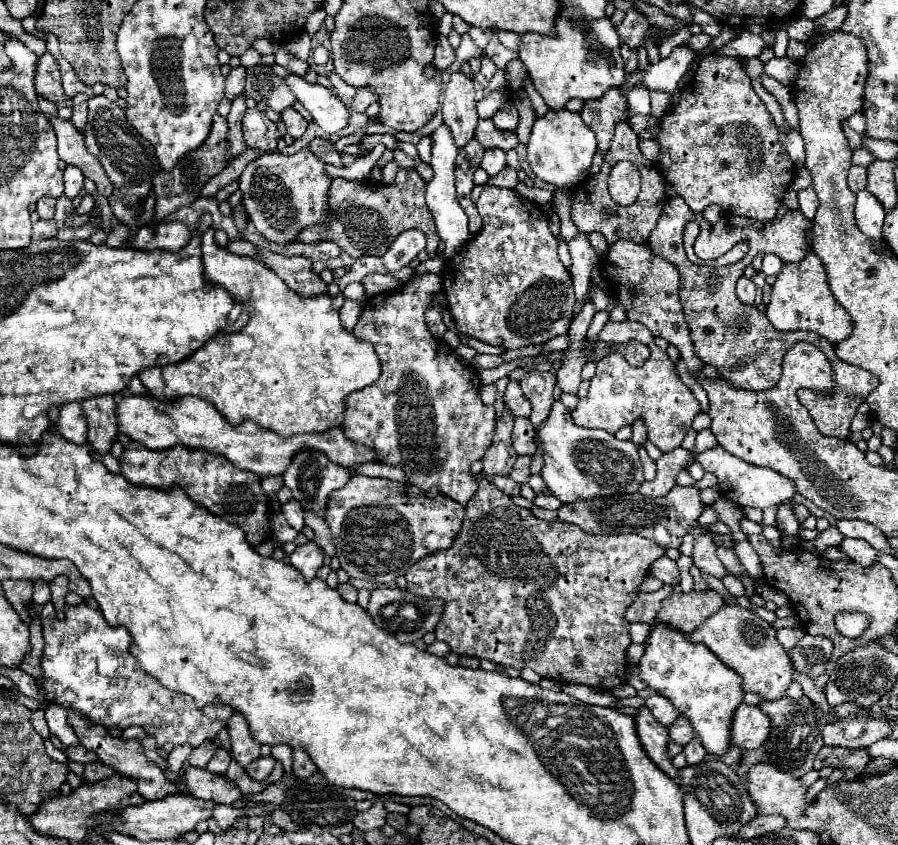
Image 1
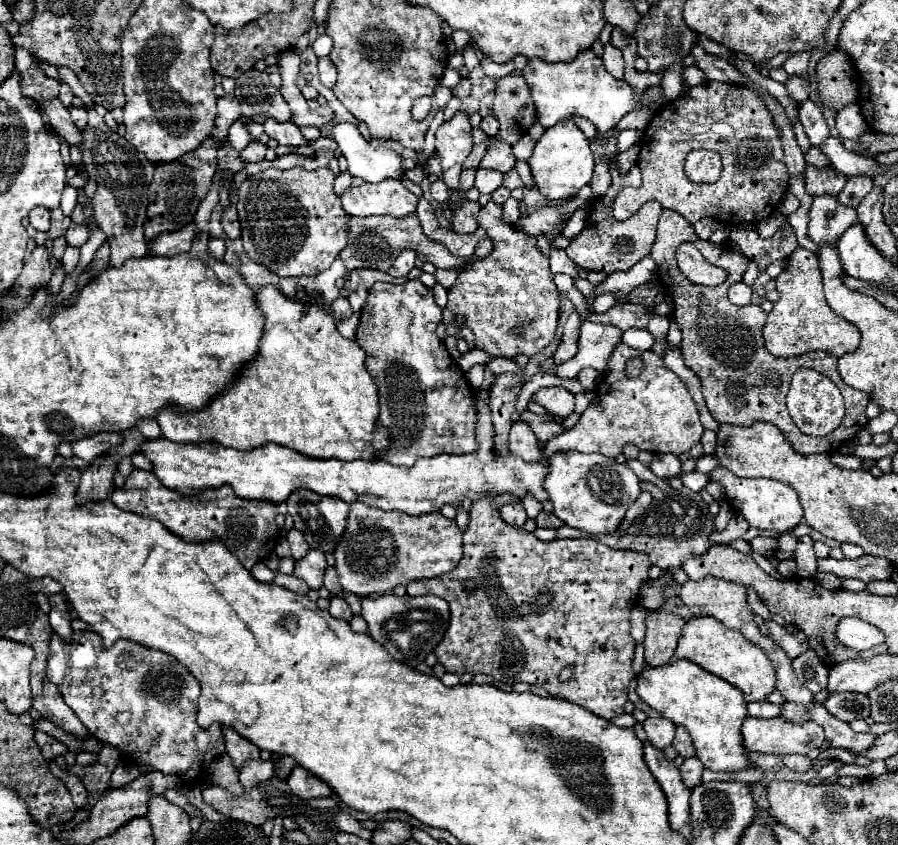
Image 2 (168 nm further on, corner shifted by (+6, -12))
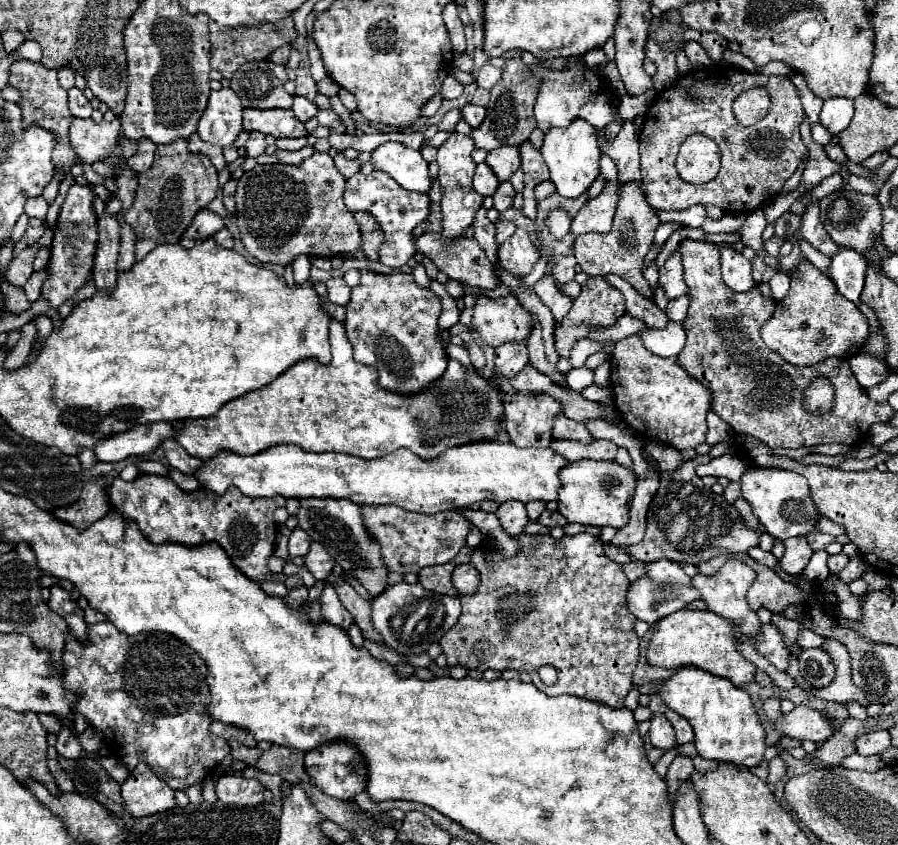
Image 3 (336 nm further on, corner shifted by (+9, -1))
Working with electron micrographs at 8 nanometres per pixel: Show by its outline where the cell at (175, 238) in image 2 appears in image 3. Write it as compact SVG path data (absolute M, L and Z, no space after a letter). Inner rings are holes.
M200 209L200 213L194 217L194 221L190 223L190 227L186 229L184 237L180 237L180 245L190 249L194 245L196 239L206 239L212 237L216 231L220 231L224 227L224 219L208 209Z

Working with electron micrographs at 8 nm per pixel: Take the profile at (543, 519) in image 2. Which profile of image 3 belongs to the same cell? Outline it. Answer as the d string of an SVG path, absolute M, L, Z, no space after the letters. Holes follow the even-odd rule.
M546 509L546 511L540 515L538 523L546 525L546 527L564 527L568 521L566 521L558 511L548 511L548 509Z

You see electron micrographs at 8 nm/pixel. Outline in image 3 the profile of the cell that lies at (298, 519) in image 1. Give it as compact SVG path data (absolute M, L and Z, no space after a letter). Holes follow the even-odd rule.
M292 529L290 533L290 541L288 541L288 553L290 557L304 557L310 545L310 537L306 537L306 533L302 533L302 529Z

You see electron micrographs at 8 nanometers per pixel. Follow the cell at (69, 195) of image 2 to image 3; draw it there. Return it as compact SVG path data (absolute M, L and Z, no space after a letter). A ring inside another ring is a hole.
M74 183L68 189L58 223L54 227L52 257L48 265L50 277L42 287L42 293L48 297L52 307L58 309L66 299L70 299L78 291L78 287L82 287L90 279L94 255L96 255L96 243L98 243L98 227L96 227L96 215L92 211L92 191L90 187L82 187Z

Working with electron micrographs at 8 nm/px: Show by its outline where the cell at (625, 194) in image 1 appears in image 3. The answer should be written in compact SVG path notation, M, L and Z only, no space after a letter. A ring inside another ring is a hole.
M730 65L696 69L682 75L670 89L662 91L648 111L650 113L644 115L644 129L640 131L642 191L646 201L660 211L682 211L692 205L716 205L724 213L746 215L778 195L786 179L796 171L800 159L808 155L798 131L804 119L804 109L796 87L784 75L752 75ZM754 87L764 87L770 93L770 113L766 113L758 125L744 127L734 121L732 103L738 93ZM694 133L712 137L720 143L722 151L720 173L704 185L682 181L674 169L678 147Z

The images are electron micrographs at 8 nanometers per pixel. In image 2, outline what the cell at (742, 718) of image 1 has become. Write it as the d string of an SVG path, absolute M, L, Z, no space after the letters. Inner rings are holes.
M781 716L751 718L743 722L743 740L749 752L761 754L807 754L825 740L823 728L815 722L793 724Z

